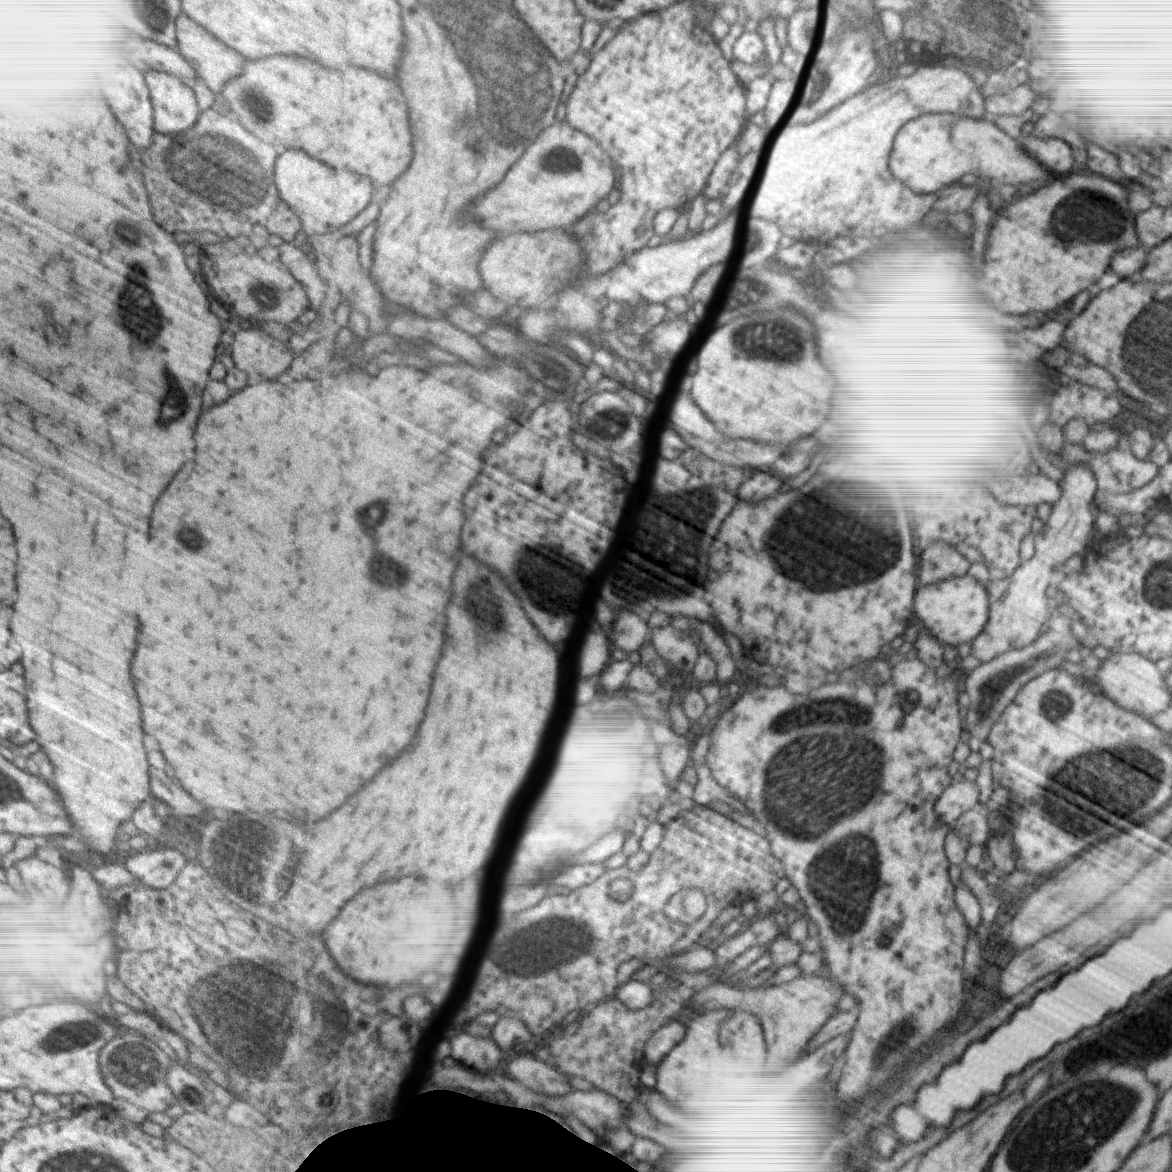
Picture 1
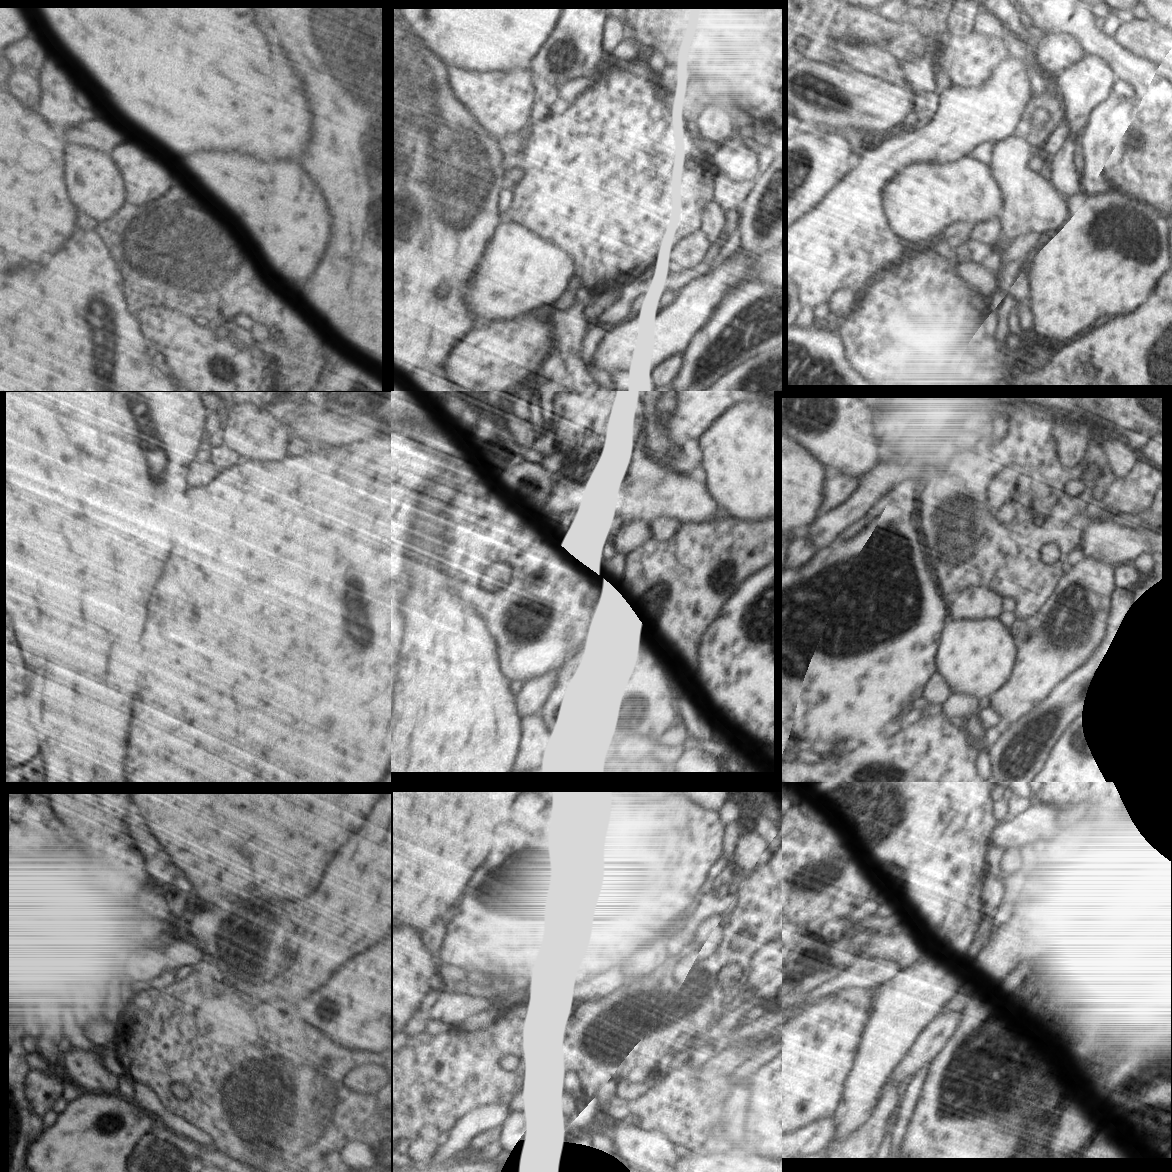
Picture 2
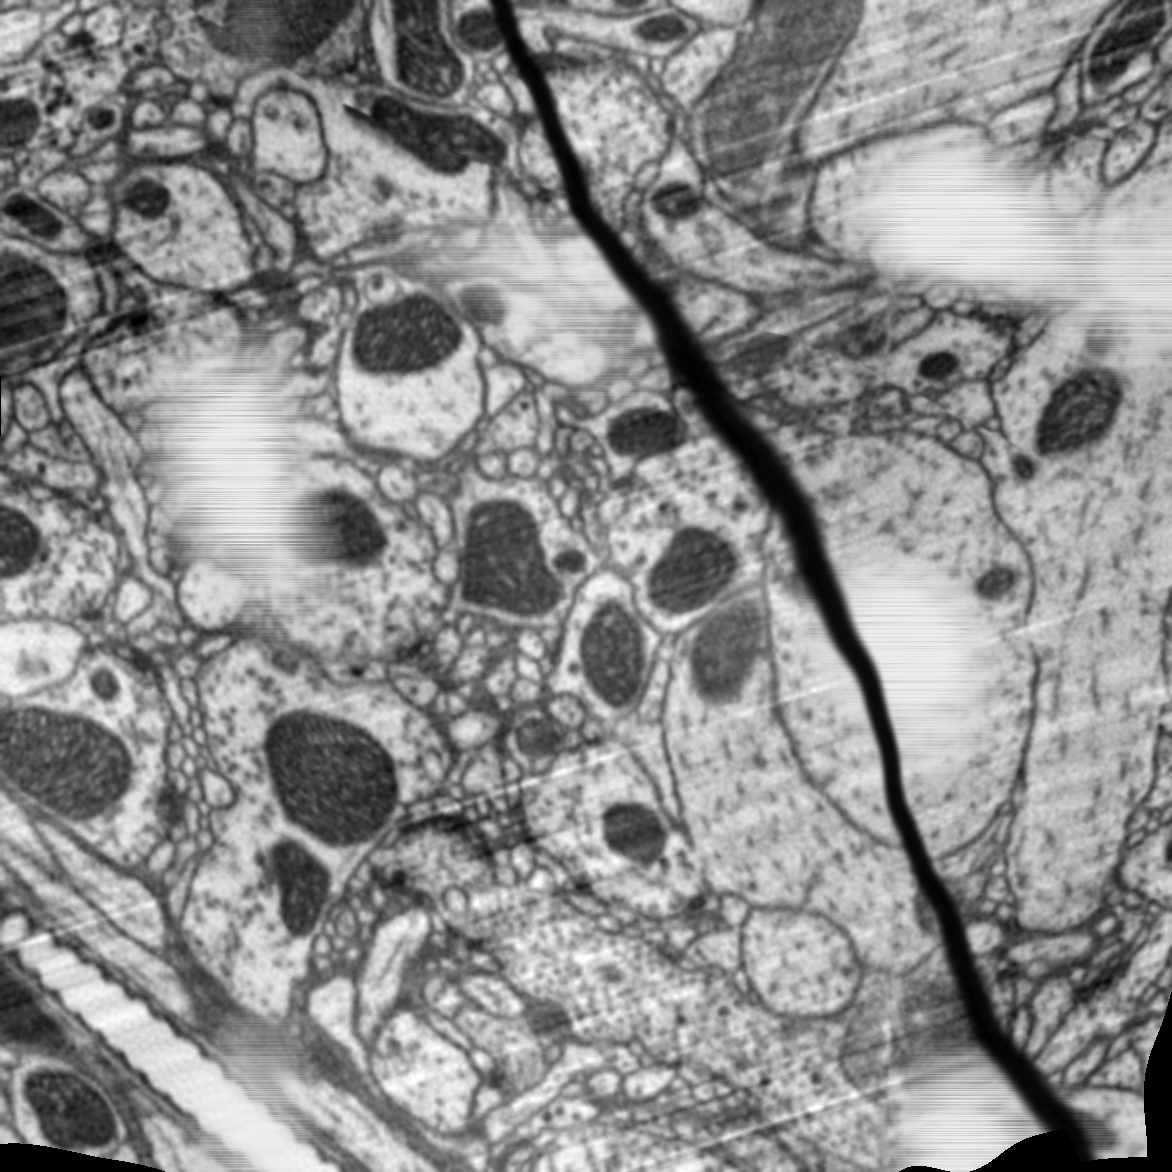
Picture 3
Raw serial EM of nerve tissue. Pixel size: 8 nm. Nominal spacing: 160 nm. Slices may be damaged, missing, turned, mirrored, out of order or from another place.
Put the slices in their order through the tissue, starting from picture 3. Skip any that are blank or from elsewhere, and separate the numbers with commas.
3, 1, 2

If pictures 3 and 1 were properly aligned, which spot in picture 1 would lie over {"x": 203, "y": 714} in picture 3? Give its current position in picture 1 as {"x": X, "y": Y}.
{"x": 961, "y": 731}

